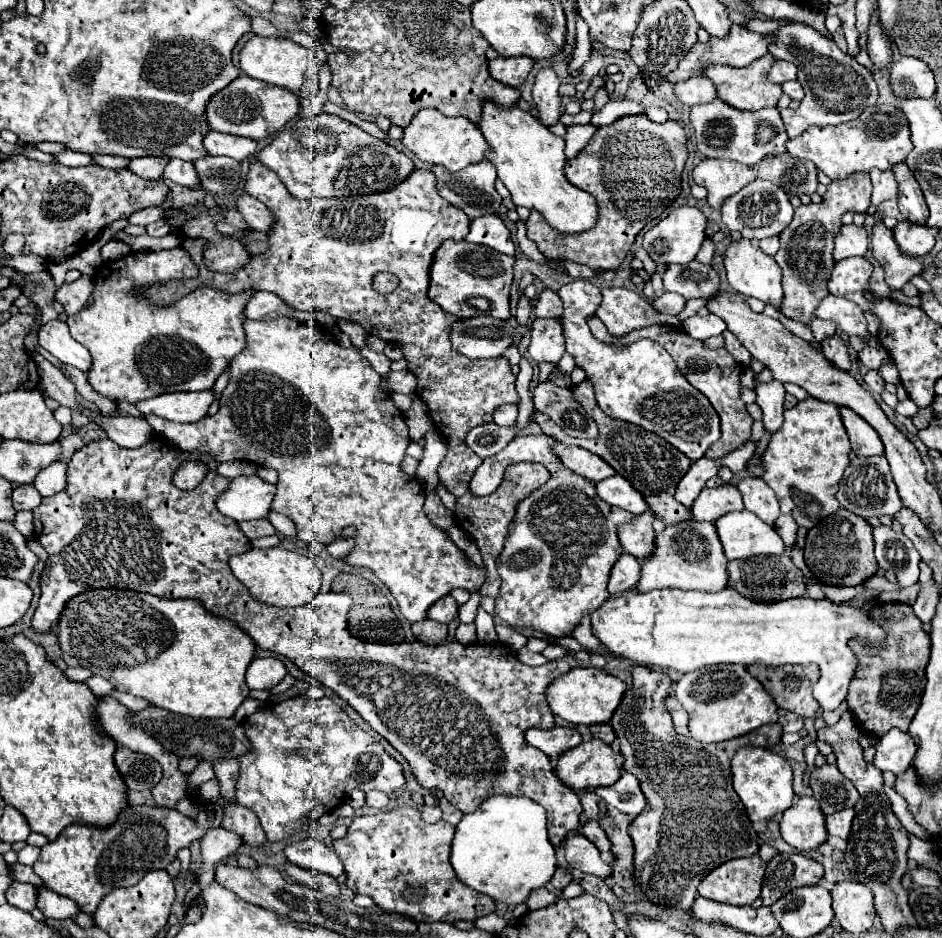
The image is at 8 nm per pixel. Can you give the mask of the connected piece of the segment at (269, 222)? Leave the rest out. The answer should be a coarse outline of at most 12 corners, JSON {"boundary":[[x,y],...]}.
{"boundary":[[245,194],[237,200],[247,224],[263,234],[273,228],[273,214]]}

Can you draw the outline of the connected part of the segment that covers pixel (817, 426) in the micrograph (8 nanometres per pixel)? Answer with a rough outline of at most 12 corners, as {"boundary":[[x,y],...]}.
{"boundary":[[835,404],[785,410],[763,454],[781,514],[837,512],[849,464]]}

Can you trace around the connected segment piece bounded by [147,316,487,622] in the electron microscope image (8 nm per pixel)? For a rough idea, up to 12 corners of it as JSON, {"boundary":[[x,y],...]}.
{"boundary":[[245,320],[221,408],[147,416],[277,470],[273,512],[419,622],[485,570],[423,512],[407,424],[357,348]]}

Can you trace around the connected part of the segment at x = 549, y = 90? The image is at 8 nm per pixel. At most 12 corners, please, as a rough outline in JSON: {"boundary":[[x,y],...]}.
{"boundary":[[543,68],[533,86],[537,118],[555,126],[561,118],[559,78]]}

